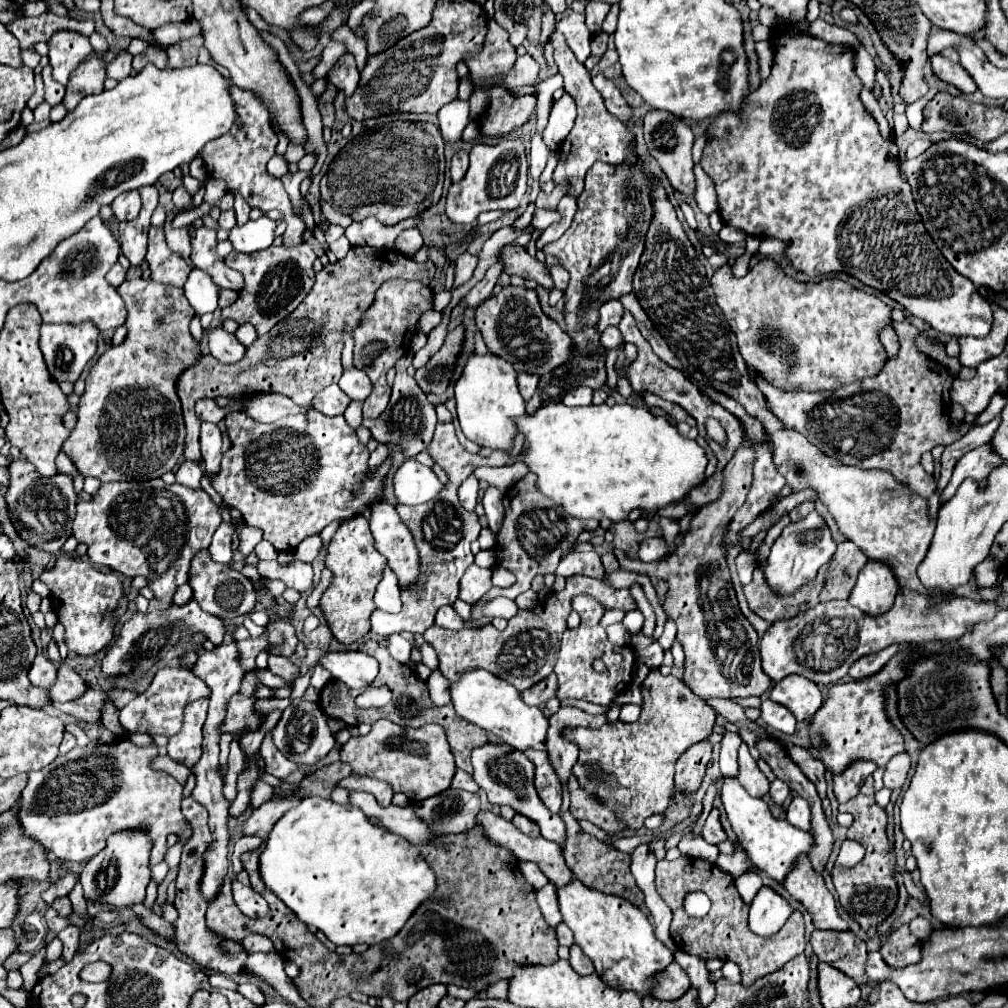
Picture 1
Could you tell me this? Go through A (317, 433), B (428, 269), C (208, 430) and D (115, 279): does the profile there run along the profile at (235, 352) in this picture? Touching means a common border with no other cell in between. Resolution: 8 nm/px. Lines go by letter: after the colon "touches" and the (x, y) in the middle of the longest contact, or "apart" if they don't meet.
A: apart
B: touches (226, 363)
C: apart
D: apart

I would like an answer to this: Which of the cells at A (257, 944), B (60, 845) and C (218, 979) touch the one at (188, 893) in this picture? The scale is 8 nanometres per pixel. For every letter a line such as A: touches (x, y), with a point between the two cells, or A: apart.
A: touches (243, 947)
B: touches (186, 820)
C: touches (217, 971)

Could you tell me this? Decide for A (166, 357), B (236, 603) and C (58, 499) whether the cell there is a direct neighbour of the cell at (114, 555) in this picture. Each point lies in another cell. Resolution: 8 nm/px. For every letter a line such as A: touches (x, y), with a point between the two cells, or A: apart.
A: touches (131, 479)
B: touches (190, 563)
C: touches (74, 516)

